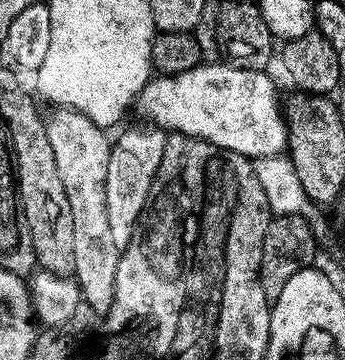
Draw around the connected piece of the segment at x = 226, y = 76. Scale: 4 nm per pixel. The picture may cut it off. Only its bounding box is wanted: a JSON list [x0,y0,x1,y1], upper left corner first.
[140,56,288,160]

